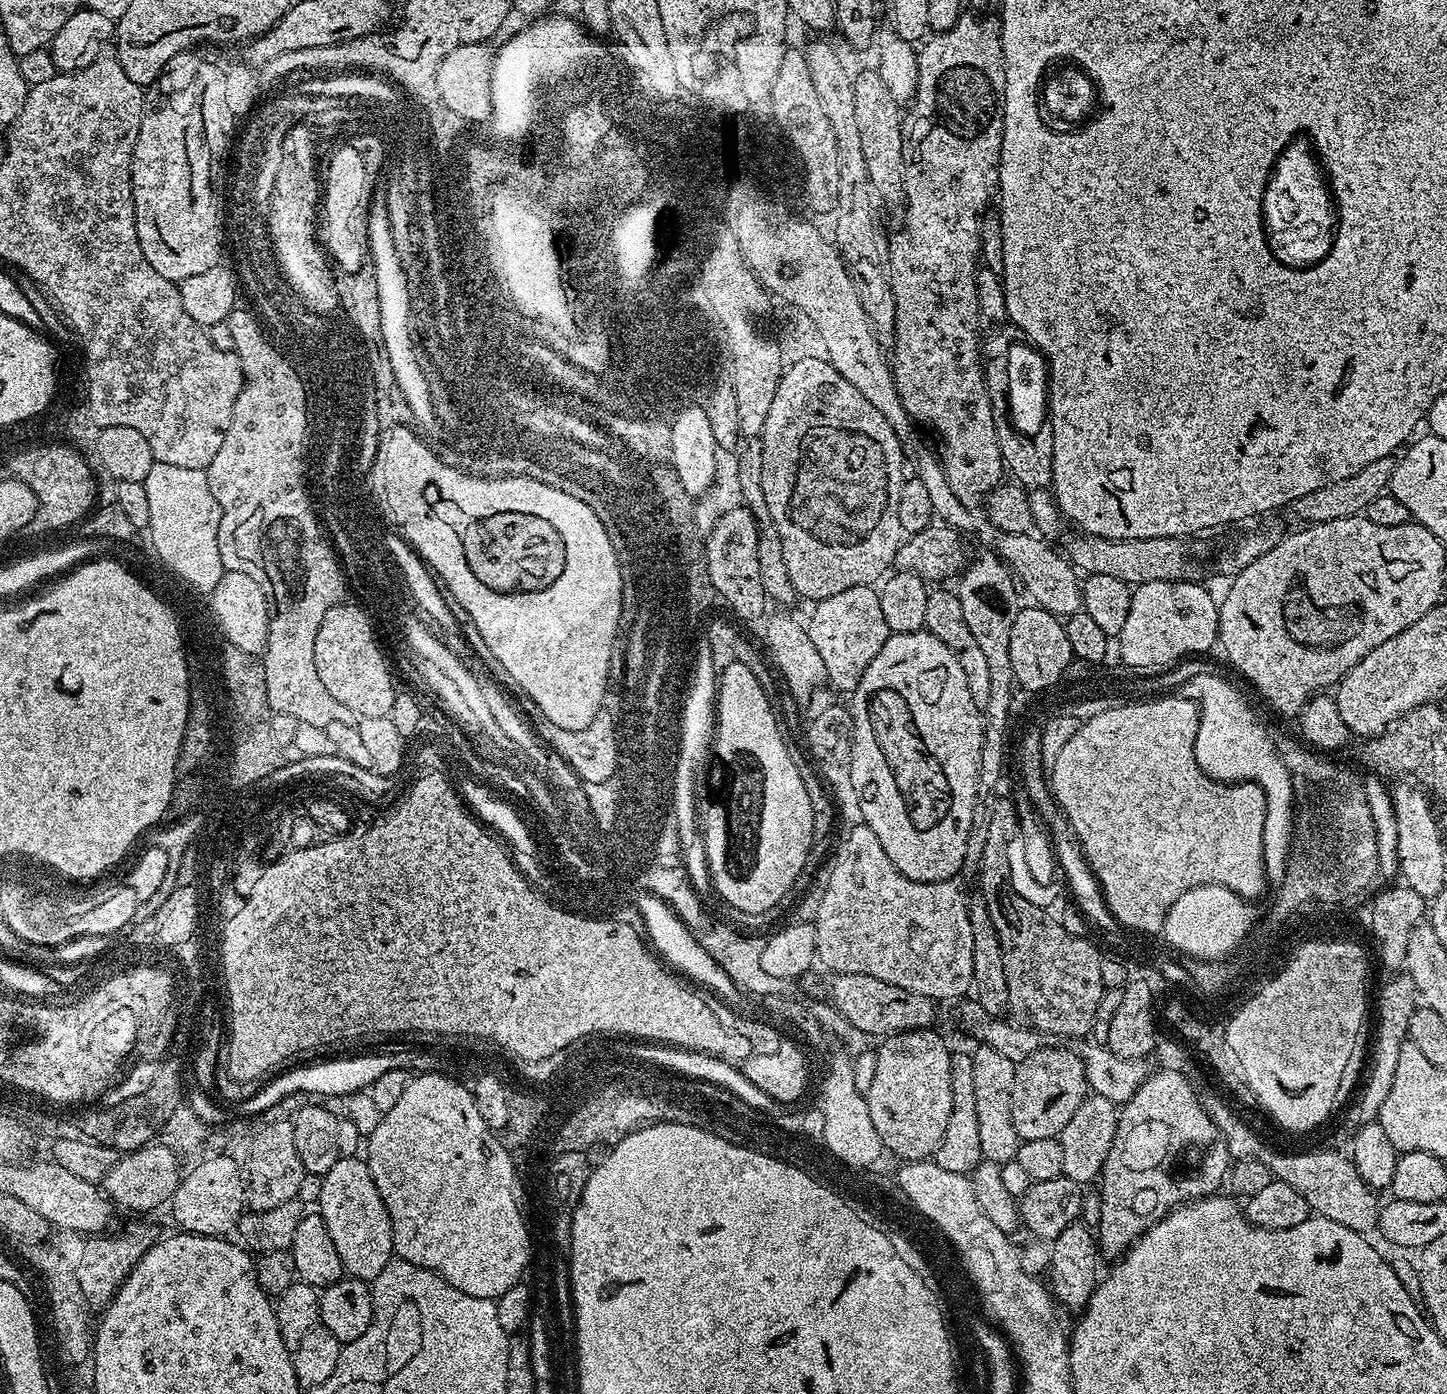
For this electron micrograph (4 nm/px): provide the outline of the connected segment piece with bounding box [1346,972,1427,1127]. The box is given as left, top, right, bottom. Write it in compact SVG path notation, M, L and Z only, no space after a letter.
M1406 972L1396 975L1380 990L1378 998L1378 1032L1372 1046L1370 1066L1366 1080L1360 1090L1358 1098L1349 1106L1346 1120L1351 1126L1360 1127L1364 1124L1373 1124L1379 1119L1380 1108L1386 1100L1394 1082L1395 1067L1398 1066L1398 1056L1401 1046L1407 1041L1410 1015L1414 1010L1425 1007L1427 1001L1422 996L1418 986L1414 984L1412 976Z

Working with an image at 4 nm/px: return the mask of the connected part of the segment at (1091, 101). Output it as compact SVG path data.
M1066 54L1048 56L1048 60L1040 64L1040 76L1036 76L1036 84L1032 88L1034 102L1038 102L1038 118L1058 134L1081 136L1092 128L1092 124L1106 118L1106 110L1110 110L1107 98L1094 96L1098 90L1104 90L1104 84L1100 84L1098 73L1092 72L1084 60Z

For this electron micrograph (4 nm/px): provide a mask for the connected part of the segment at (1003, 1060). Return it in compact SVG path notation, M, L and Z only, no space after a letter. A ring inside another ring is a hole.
M981 1043L980 1049L972 1052L974 1062L974 1095L978 1109L978 1142L982 1146L982 1157L995 1164L1005 1164L1016 1159L1020 1145L1018 1130L1014 1130L1012 1113L1012 1091L1017 1063L994 1050L991 1045Z

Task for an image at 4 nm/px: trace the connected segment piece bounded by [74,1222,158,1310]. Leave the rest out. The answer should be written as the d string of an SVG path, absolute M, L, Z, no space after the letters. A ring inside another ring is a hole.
M130 1222L124 1231L104 1235L94 1234L87 1237L83 1257L74 1264L78 1286L82 1286L82 1294L92 1310L108 1307L108 1303L118 1294L122 1282L126 1282L130 1270L134 1270L137 1262L145 1256L146 1250L152 1248L158 1239L155 1228L146 1222Z

